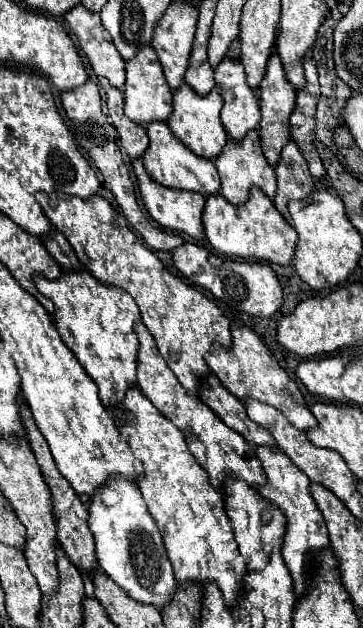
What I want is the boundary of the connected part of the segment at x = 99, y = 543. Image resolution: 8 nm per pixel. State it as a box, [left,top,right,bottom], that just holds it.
[89,476,177,610]

